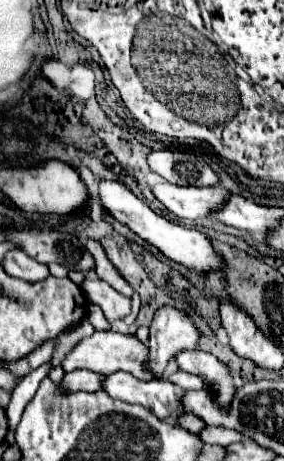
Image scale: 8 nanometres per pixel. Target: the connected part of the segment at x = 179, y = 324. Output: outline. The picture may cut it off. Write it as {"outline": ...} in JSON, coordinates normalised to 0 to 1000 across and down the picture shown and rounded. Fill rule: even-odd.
{"outline":[[[563,666],[528,705],[514,800],[549,822],[570,822],[592,783],[655,757],[683,757],[697,731],[704,718],[662,683],[613,666]]]}

